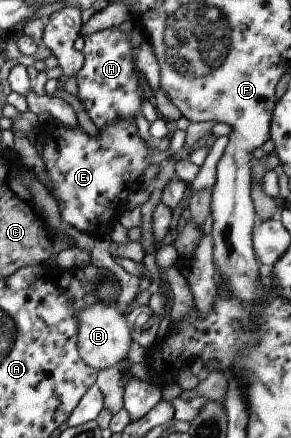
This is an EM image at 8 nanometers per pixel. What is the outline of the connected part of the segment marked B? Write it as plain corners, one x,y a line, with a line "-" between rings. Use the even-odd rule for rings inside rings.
96,301
77,312
77,353
89,367
97,371
114,367
114,364
126,357
130,341
125,317
114,304

